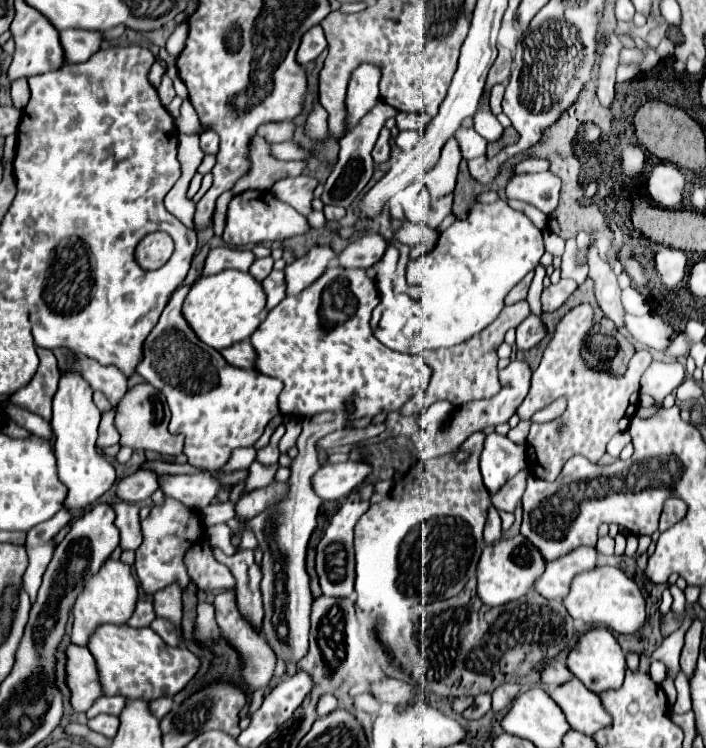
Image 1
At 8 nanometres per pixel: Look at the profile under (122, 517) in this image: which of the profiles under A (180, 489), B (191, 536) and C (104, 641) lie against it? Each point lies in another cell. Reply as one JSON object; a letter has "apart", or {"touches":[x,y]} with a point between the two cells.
{"A":"apart","B":{"touches":[142,534]},"C":"apart"}

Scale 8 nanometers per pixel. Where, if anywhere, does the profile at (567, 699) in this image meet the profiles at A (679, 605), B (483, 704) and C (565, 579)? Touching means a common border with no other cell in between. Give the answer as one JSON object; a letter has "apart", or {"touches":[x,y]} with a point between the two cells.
{"A":"apart","B":"apart","C":"apart"}

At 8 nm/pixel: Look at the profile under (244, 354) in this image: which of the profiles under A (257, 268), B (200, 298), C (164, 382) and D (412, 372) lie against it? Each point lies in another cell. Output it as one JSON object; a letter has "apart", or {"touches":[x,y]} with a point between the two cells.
{"A":"apart","B":{"touches":[235,344]},"C":{"touches":[234,365]},"D":{"touches":[255,353]}}

